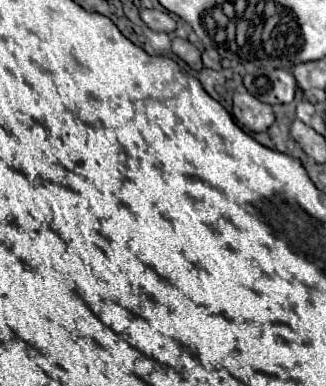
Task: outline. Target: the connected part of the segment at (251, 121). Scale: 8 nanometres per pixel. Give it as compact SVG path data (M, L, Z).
M236 91L234 93L234 105L232 105L234 119L246 127L252 133L266 131L274 123L272 107L252 97L248 91Z

